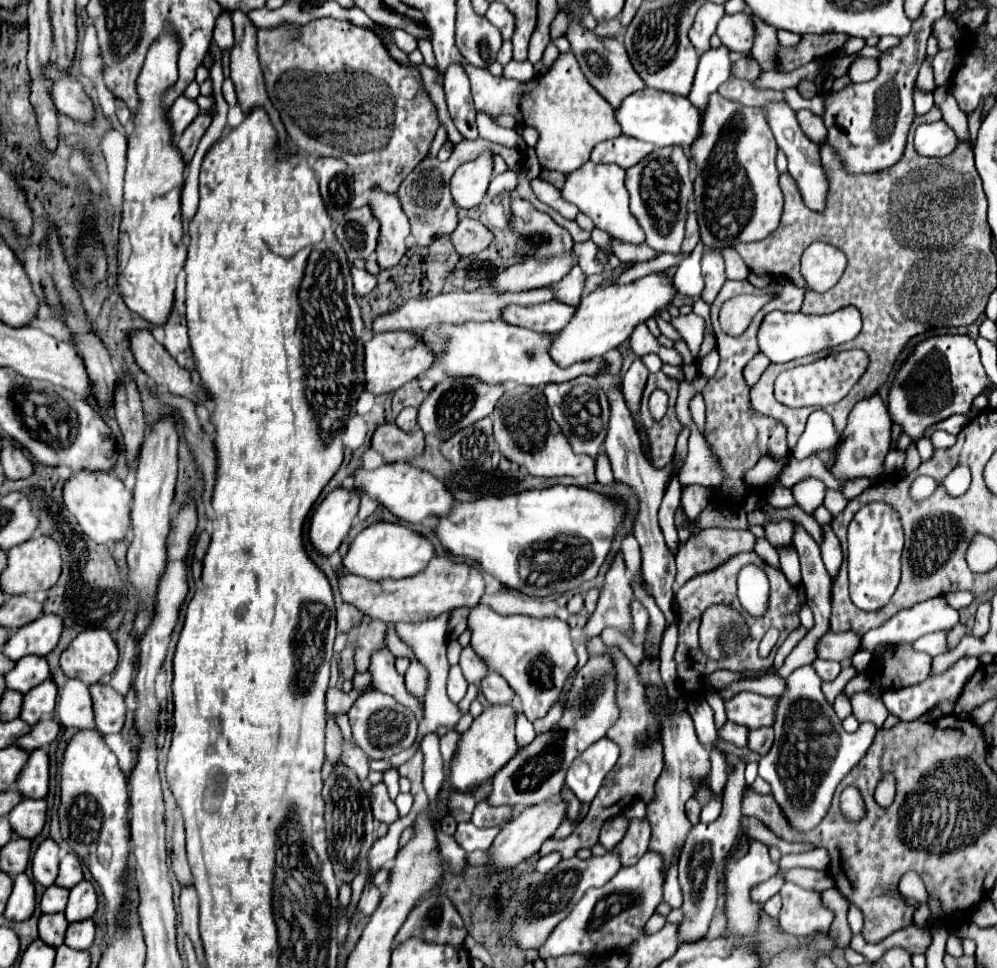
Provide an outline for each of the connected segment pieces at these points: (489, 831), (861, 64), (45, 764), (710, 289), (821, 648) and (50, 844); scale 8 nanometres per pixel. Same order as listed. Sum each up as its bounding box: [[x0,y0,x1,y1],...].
[[454,821,500,853],[848,57,880,83],[16,749,50,799],[702,251,726,305],[816,631,862,661],[32,837,60,887]]

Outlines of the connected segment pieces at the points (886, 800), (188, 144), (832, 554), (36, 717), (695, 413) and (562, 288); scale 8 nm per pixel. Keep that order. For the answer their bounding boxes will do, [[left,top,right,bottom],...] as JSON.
[[874,773,896,807],[178,115,212,163],[820,527,842,577],[20,679,58,725],[690,393,704,433],[554,265,586,307]]

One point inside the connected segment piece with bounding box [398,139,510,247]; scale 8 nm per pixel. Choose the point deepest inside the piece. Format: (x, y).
(425, 195)

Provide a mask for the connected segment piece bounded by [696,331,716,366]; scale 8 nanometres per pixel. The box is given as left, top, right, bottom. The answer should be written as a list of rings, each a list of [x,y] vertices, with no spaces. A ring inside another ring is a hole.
[[[706,331],[706,333],[704,333],[704,343],[702,343],[698,357],[696,358],[696,363],[698,366],[700,359],[702,359],[708,351],[712,351],[714,347],[716,347],[716,337],[714,337],[714,335],[710,335],[710,331]]]

